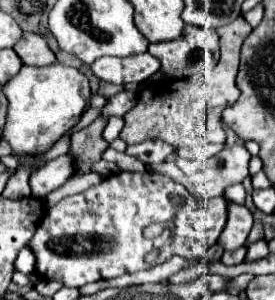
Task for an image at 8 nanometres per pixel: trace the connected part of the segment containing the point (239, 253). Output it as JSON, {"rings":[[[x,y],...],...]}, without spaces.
{"rings":[[[240,247],[240,249],[236,249],[236,251],[224,251],[222,263],[224,263],[224,265],[238,265],[238,263],[244,261],[246,251],[248,251],[246,247]]]}

